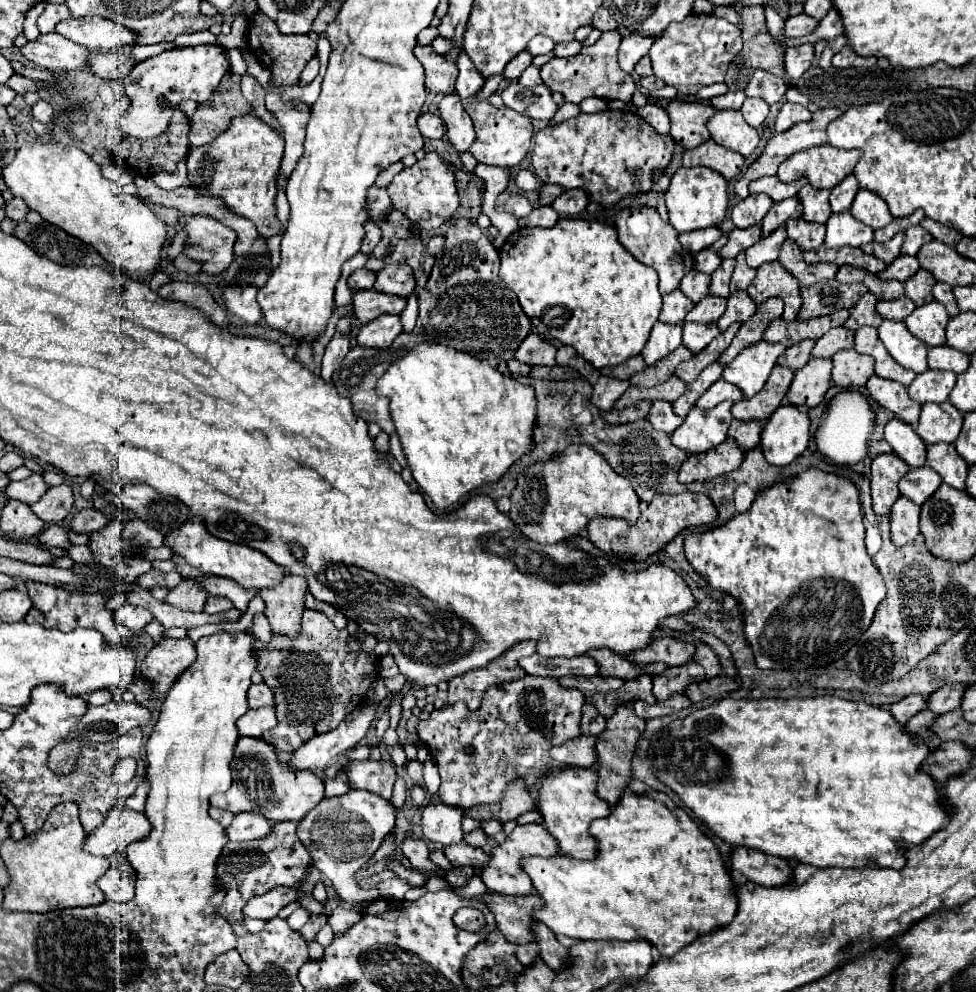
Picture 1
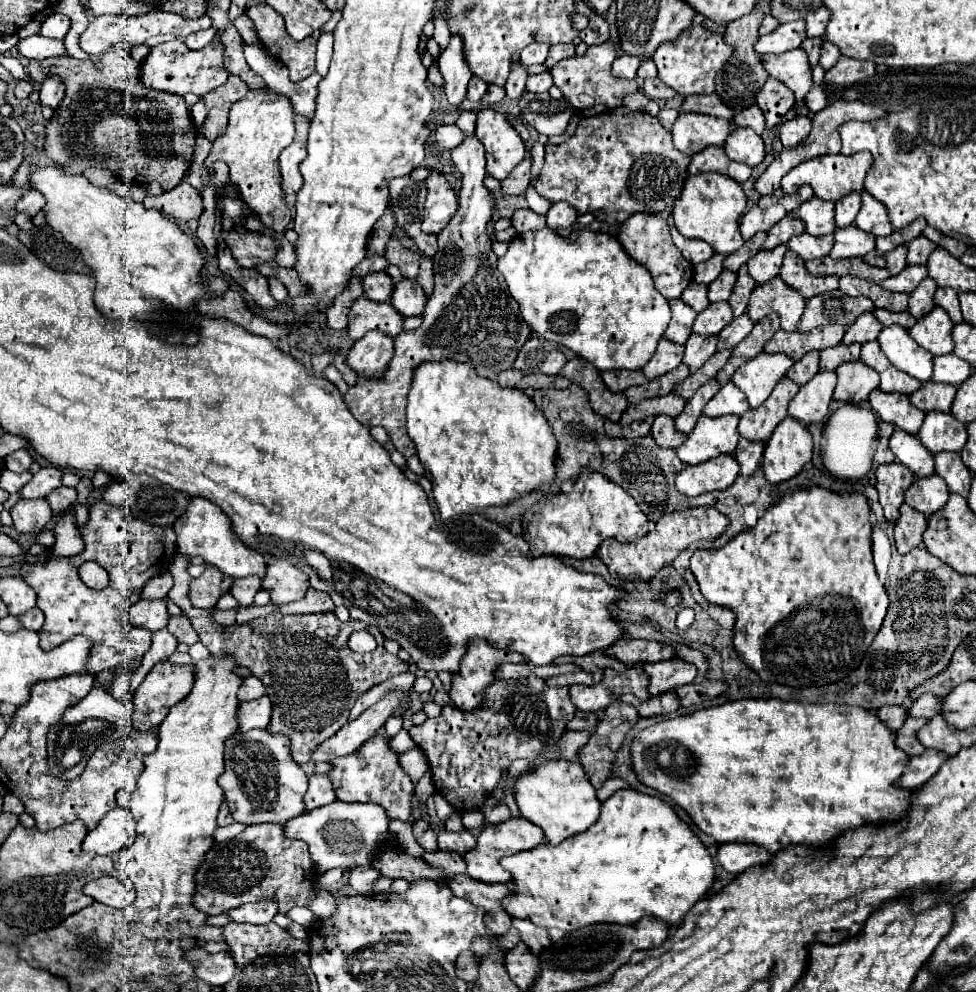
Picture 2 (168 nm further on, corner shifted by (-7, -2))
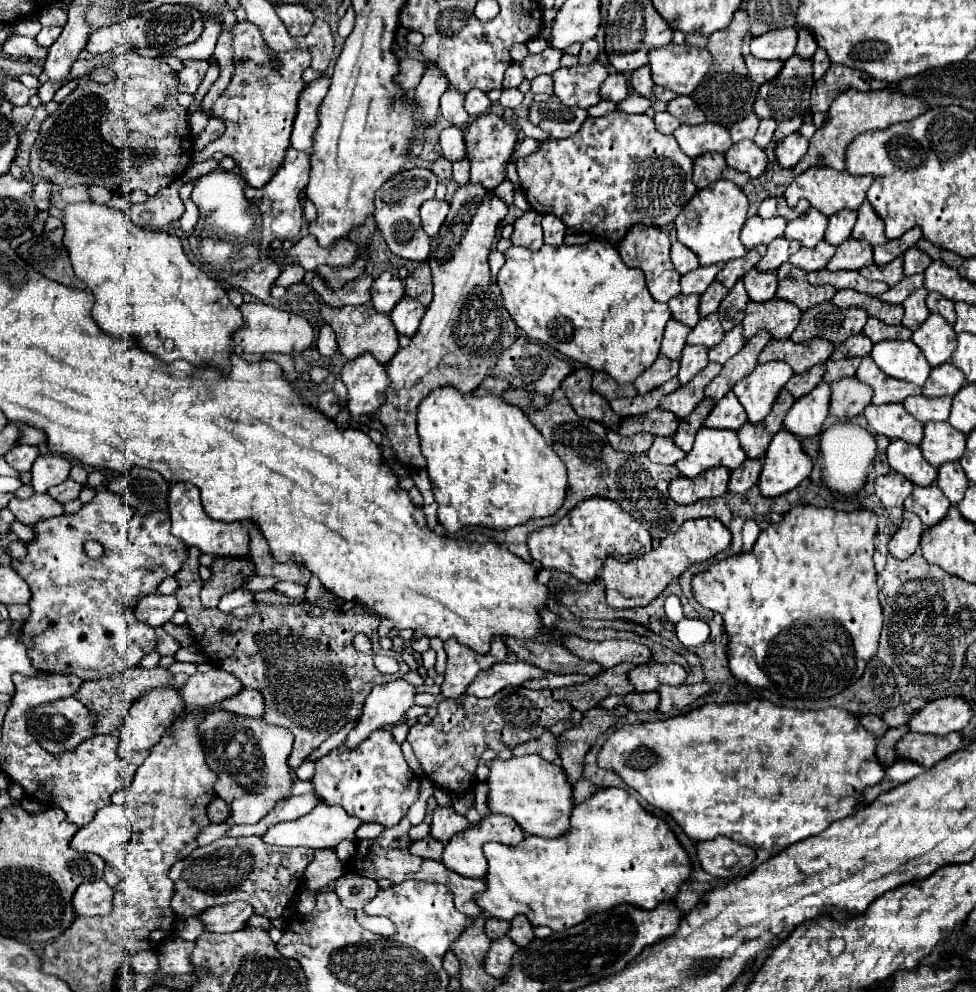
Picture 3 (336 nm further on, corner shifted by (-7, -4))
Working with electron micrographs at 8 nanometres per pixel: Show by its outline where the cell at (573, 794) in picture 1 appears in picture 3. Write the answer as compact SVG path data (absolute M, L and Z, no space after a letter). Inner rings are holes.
M539 755L511 757L511 759L493 759L487 763L487 807L491 813L503 813L517 821L525 835L539 835L555 839L569 829L569 815L573 809L571 803L571 783L567 781L563 769L545 761Z

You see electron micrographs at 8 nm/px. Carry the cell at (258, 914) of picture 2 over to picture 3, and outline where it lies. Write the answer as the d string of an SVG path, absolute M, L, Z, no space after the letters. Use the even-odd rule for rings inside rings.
M235 901L231 905L217 905L215 909L207 909L207 913L199 913L197 919L203 921L205 931L209 933L233 933L243 929L245 921L251 915L253 915L251 905Z

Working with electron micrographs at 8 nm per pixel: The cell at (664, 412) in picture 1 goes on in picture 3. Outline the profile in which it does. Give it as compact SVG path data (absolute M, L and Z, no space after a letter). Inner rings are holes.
M655 437L653 447L647 451L649 461L661 463L661 465L675 465L685 457L685 453L673 443L671 437Z

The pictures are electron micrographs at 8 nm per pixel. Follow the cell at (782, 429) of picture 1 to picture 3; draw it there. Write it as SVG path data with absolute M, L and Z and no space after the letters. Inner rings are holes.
M779 431L763 457L759 491L763 497L779 497L807 479L811 467L813 463L809 455L803 453L799 439L791 433Z

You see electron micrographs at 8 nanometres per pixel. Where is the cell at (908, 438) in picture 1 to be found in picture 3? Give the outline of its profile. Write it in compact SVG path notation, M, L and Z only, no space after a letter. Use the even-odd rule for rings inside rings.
M905 441L889 443L887 461L893 471L907 477L913 485L929 487L937 479L937 469L925 461L925 457L921 455L921 449L915 445L907 445Z

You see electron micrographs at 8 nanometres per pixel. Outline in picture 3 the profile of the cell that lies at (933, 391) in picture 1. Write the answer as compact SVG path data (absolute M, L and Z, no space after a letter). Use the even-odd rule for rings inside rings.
M907 397L903 401L903 407L907 409L909 415L913 415L919 423L929 423L929 421L947 421L949 419L949 409L951 409L951 397Z

